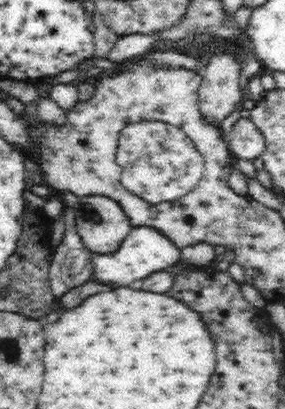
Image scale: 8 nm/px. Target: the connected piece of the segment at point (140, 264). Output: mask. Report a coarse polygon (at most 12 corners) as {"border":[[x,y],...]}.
{"border":[[150,227],[91,255],[90,281],[130,287],[181,262],[181,250]]}

